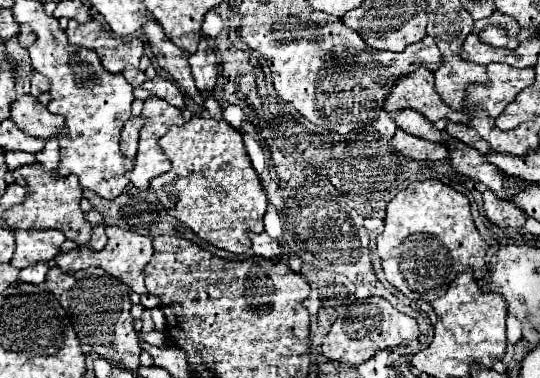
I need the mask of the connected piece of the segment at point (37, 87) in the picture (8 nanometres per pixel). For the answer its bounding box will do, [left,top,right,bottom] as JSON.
[30,72,50,97]

